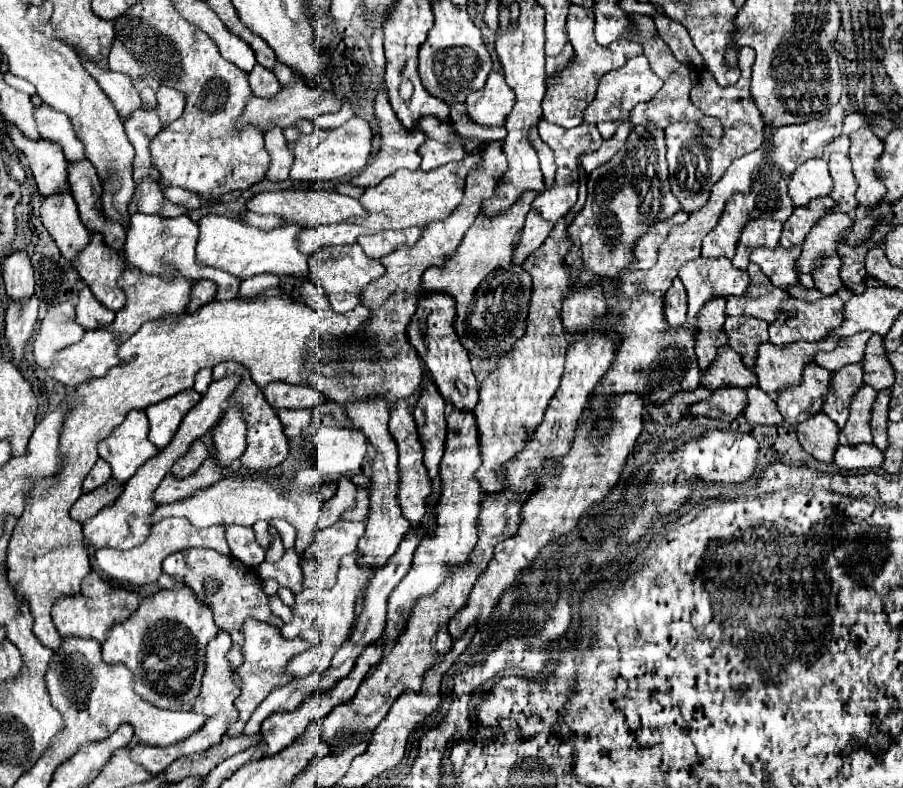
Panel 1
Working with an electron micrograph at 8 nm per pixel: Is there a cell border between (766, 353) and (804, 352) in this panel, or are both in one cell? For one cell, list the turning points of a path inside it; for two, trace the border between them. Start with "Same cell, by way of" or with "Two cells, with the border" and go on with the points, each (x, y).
Same cell, by way of (785, 359)

